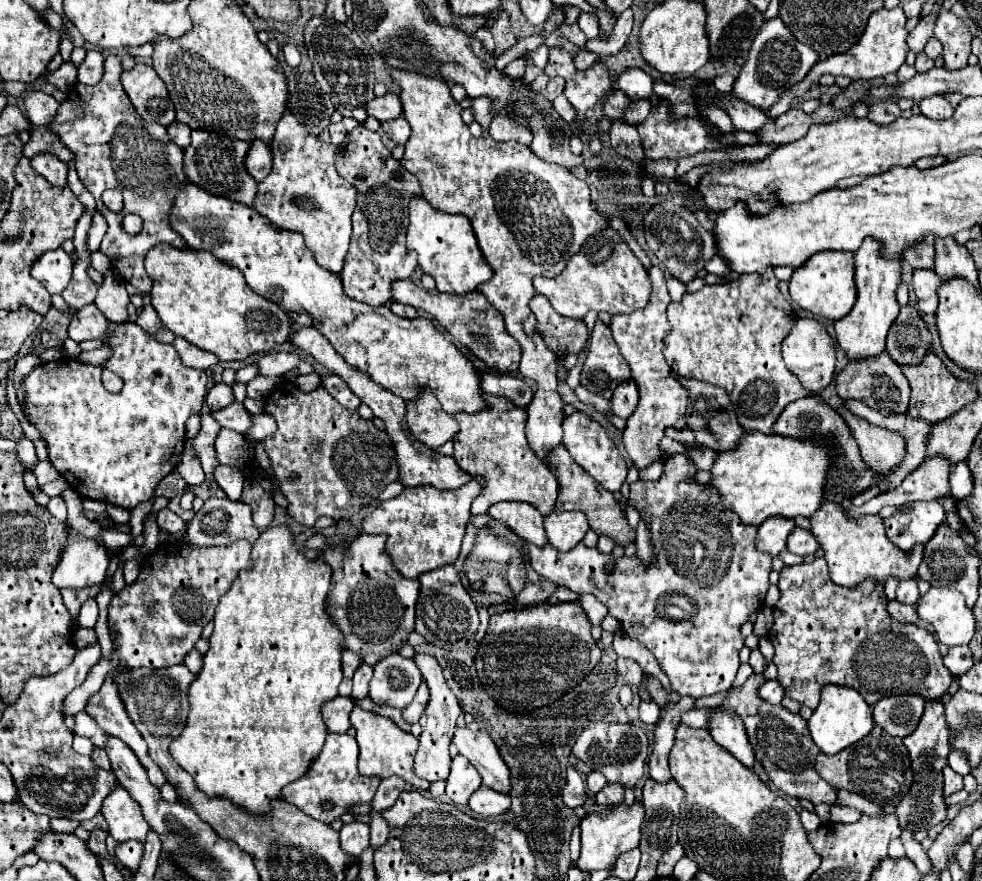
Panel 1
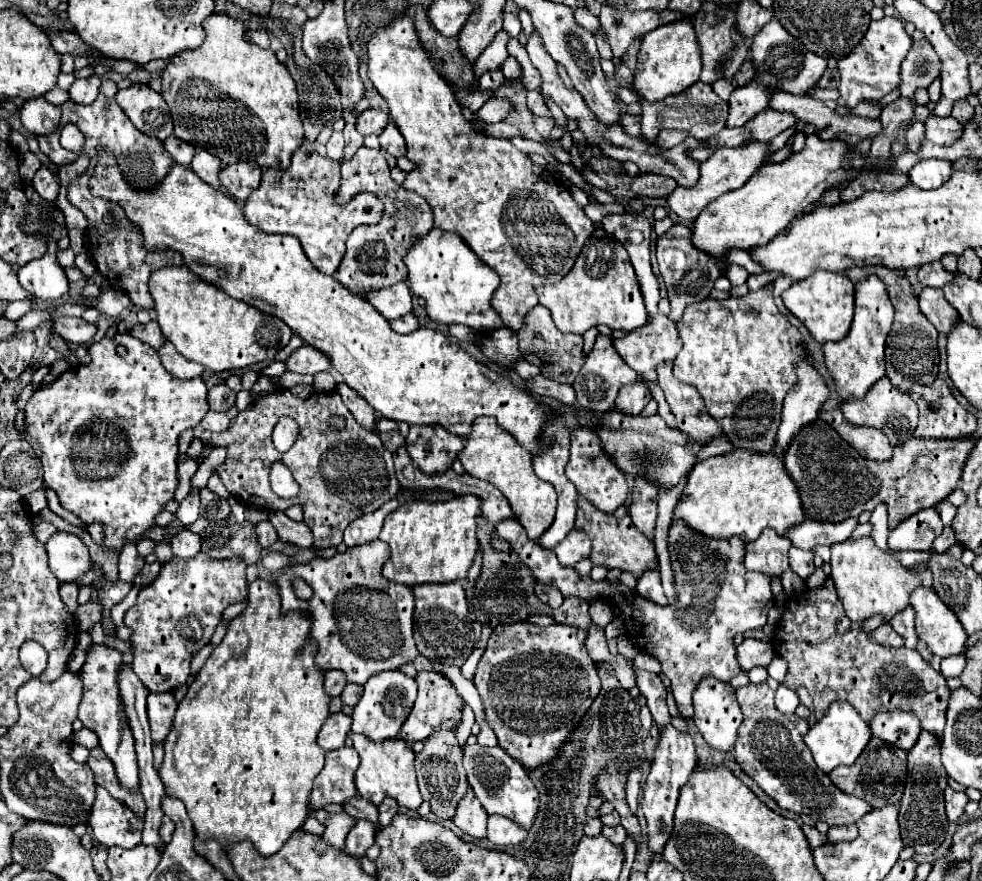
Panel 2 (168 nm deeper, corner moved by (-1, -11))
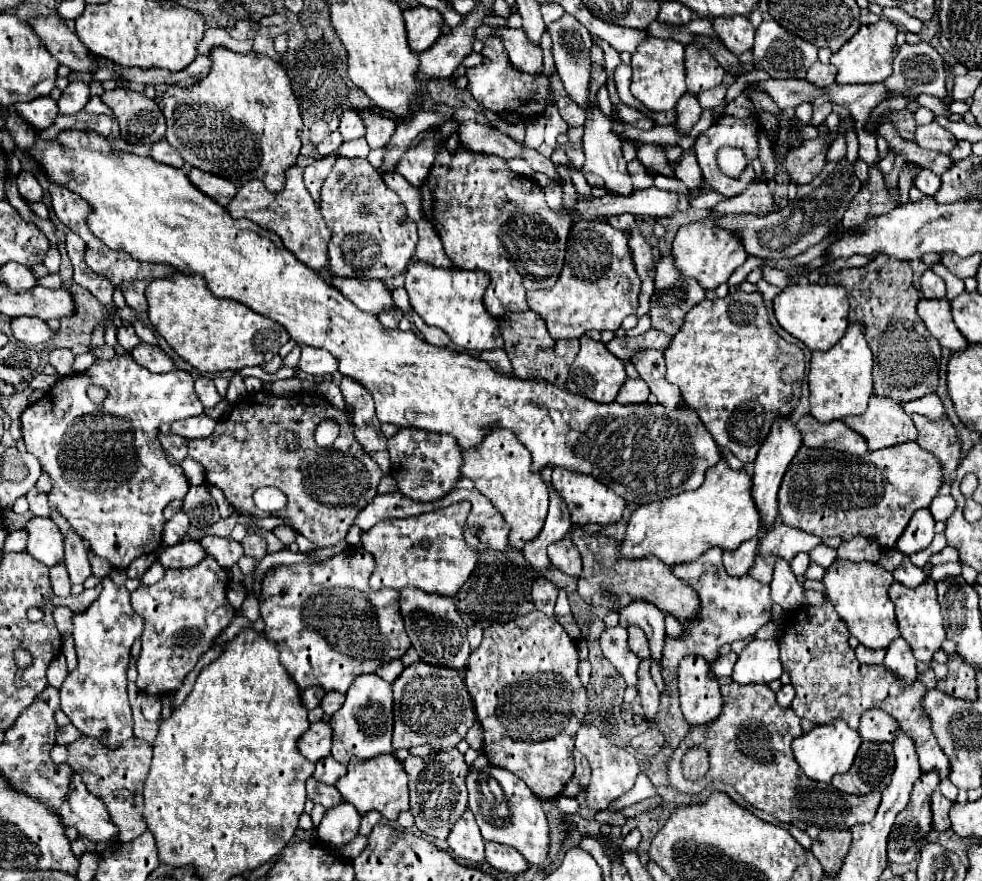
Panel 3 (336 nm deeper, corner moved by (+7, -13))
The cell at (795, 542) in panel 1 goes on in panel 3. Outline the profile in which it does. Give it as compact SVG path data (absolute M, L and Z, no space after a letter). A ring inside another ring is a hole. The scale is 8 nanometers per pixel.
M778 558L774 566L774 578L770 582L772 600L780 604L784 610L796 610L804 604L804 588L798 584L796 574L790 568L790 562Z

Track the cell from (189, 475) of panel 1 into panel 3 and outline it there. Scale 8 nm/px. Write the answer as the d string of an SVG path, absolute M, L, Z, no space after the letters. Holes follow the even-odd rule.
M178 512L174 518L170 518L166 524L164 524L164 534L162 534L162 540L172 546L172 544L178 544L180 538L186 534L190 522L188 522L188 514L186 512Z

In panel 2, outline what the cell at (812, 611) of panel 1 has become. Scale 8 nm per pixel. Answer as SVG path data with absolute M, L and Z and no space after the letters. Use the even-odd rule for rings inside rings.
M830 578L822 588L804 590L786 602L780 624L774 628L772 646L788 662L784 684L794 690L804 686L810 692L816 720L826 714L832 702L846 700L866 722L882 710L912 712L920 718L922 730L942 738L950 698L944 676L924 662L916 650L886 648L872 642L860 630L860 624L854 624L844 614Z

